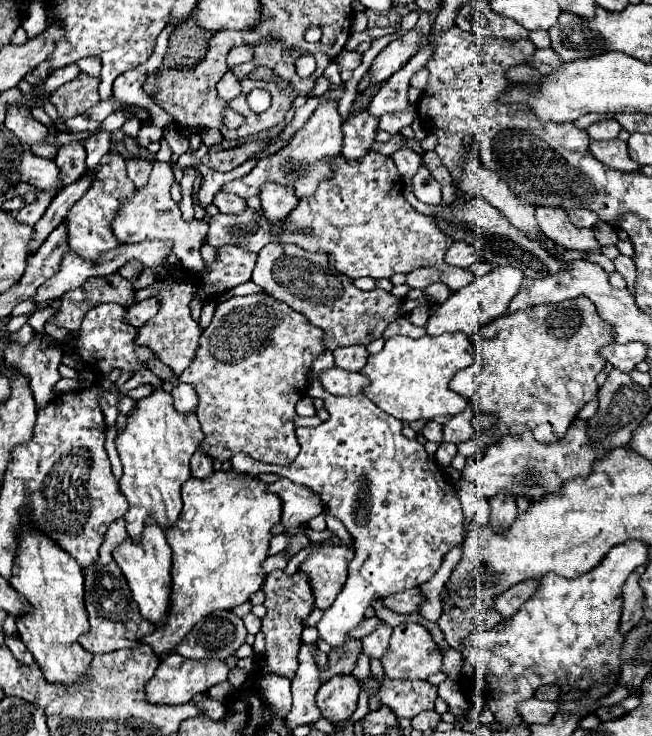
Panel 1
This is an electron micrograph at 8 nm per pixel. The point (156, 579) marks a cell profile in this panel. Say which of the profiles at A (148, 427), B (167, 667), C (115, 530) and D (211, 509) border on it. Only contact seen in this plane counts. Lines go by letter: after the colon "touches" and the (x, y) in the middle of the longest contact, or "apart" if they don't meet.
A: touches (143, 527)
B: apart
C: touches (116, 546)
D: touches (170, 577)

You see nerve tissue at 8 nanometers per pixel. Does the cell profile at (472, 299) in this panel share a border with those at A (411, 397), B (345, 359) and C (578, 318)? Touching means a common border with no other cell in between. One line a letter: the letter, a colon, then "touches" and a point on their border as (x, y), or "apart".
A: touches (449, 332)
B: apart
C: touches (488, 323)

